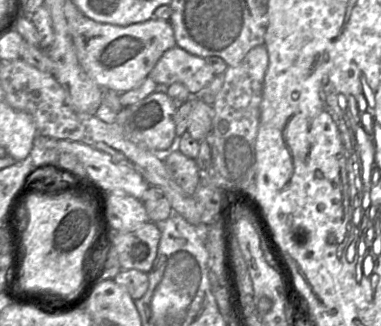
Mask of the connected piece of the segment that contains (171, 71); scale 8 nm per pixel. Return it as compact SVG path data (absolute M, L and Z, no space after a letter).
M174 46L163 53L148 76L157 84L182 83L193 96L210 83L214 72L205 58Z

